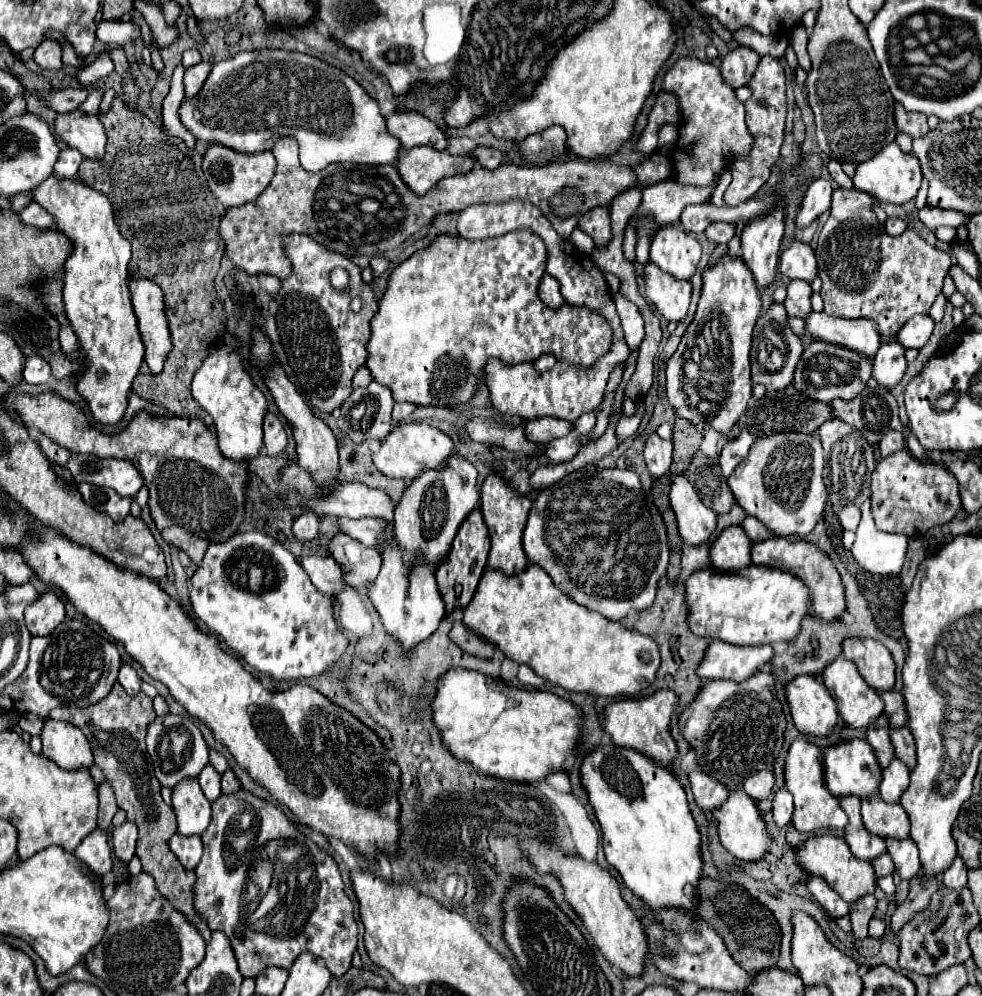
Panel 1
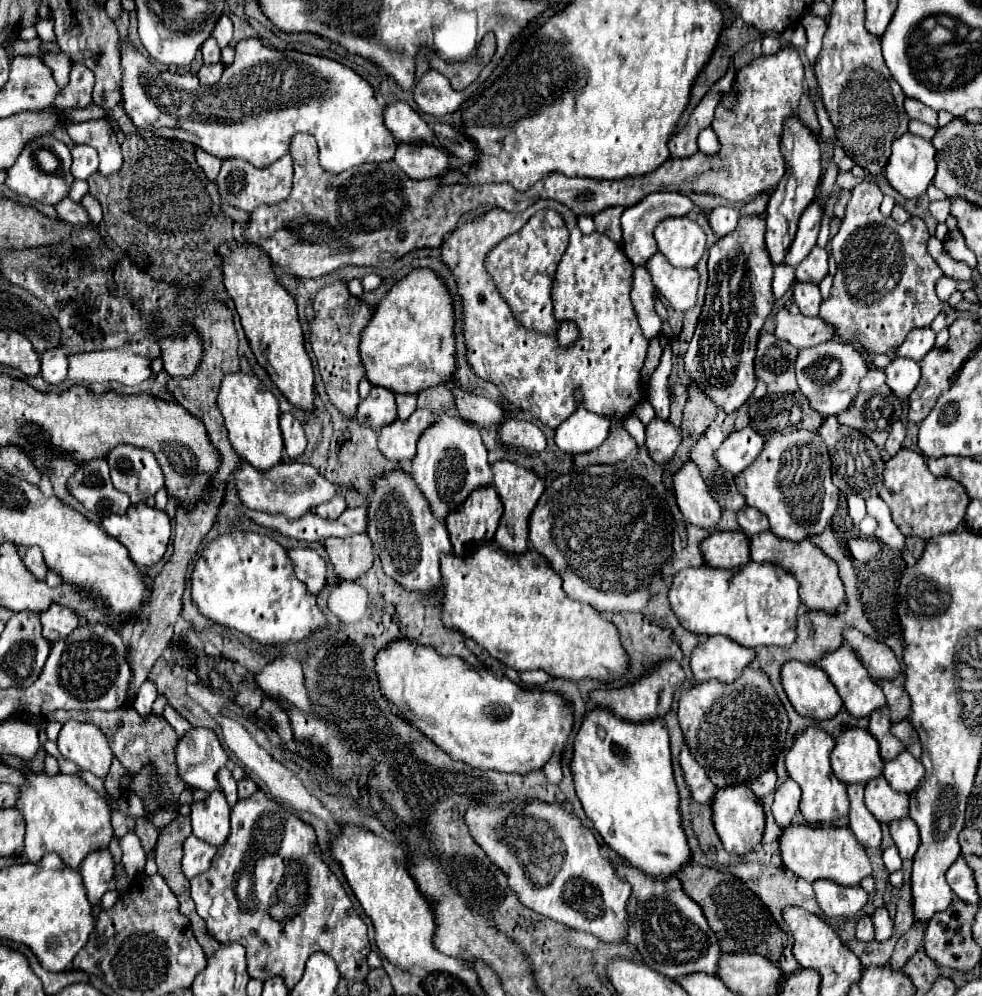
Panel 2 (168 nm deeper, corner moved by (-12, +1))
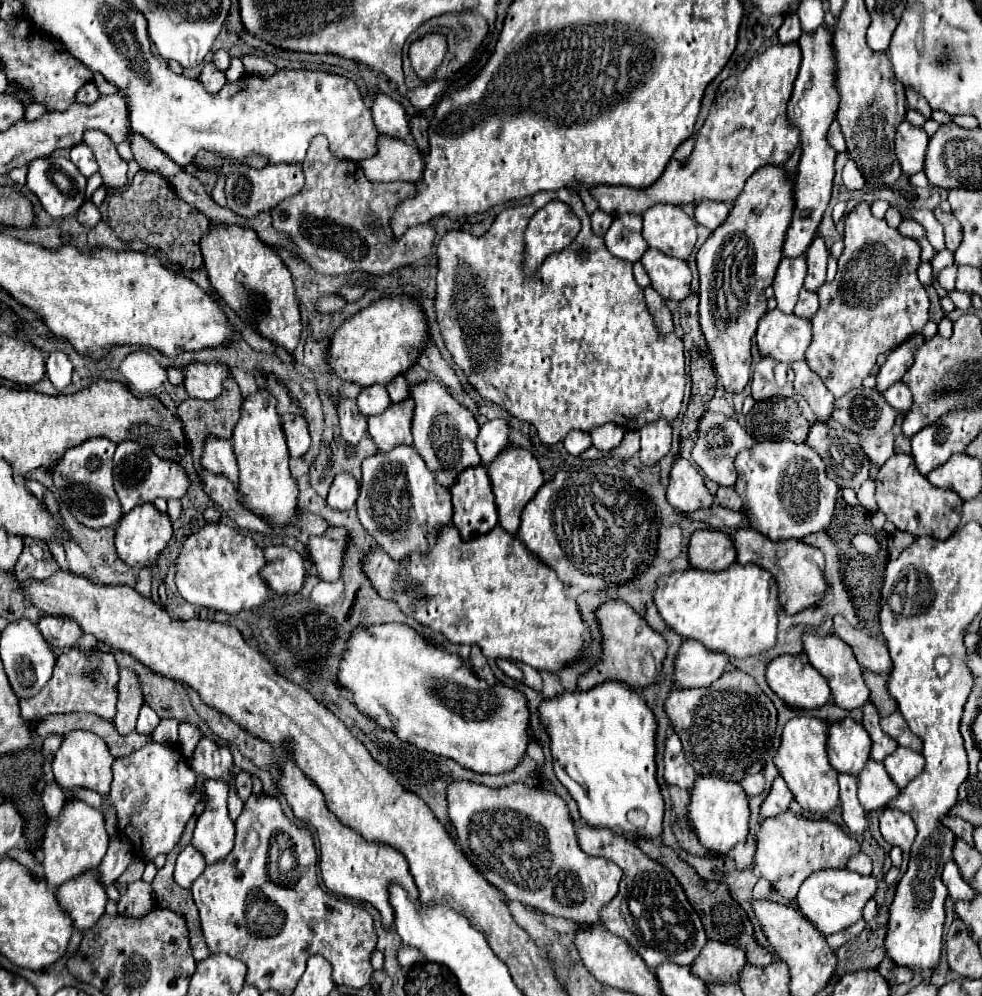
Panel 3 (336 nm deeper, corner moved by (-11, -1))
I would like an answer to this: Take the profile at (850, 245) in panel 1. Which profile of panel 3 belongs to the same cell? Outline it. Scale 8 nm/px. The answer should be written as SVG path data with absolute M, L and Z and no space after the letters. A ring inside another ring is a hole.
M859 202L857 208L845 218L845 252L839 258L837 276L833 282L825 282L819 288L819 310L811 320L813 340L805 352L807 364L821 376L835 398L845 392L859 388L861 382L871 374L877 356L899 346L905 336L915 334L925 326L929 314L929 298L923 284L917 278L919 266L919 244L911 238L901 236L895 228L887 226L871 214L867 202Z

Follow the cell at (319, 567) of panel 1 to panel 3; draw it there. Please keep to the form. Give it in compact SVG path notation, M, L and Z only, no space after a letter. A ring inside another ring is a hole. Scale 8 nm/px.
M267 546L263 554L267 564L259 574L265 584L277 594L297 594L307 574L305 558L285 546Z

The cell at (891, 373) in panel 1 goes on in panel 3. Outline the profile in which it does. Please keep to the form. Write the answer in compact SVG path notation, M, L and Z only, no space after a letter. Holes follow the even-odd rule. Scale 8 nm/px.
M903 382L893 384L893 386L891 386L883 396L885 396L887 404L889 404L895 412L899 412L899 414L909 412L909 410L911 410L911 406L913 406L911 392L909 392L909 388L907 388Z

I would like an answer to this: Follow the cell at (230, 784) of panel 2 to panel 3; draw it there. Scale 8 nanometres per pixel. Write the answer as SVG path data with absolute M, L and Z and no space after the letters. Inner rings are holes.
M231 786L229 788L229 816L231 816L231 820L237 820L241 810L243 810L243 802L235 796L235 786Z

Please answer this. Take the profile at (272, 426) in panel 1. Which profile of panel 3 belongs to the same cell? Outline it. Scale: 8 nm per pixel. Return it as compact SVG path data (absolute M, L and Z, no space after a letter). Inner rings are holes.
M285 414L281 418L281 424L283 424L291 458L301 458L309 450L309 444L311 444L305 418L299 414Z

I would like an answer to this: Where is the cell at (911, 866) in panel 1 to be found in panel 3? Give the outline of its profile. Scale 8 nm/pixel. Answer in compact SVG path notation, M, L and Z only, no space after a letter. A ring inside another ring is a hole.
M885 808L879 816L879 826L881 826L883 838L889 844L899 846L903 852L909 852L909 848L915 840L915 834L917 834L915 824L909 814L895 810L895 808Z

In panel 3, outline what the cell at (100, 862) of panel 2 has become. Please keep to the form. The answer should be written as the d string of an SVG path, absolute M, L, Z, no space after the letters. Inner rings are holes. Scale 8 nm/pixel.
M97 870L85 872L75 880L57 888L59 908L69 914L73 928L79 932L91 930L105 914L107 894L97 882Z

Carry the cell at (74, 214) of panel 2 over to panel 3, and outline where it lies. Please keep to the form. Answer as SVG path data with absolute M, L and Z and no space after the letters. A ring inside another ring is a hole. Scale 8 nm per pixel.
M87 200L87 202L83 204L83 208L77 212L77 220L79 220L83 226L93 228L93 226L99 224L99 220L101 220L101 212L99 212L99 208L97 208L91 200Z

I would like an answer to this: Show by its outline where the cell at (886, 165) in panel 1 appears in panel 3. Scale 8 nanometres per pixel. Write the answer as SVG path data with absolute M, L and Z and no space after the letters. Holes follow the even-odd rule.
M907 120L899 124L895 134L895 154L901 162L903 174L911 176L923 170L923 156L927 150L927 142L929 142L929 136L925 134L923 128L917 128Z

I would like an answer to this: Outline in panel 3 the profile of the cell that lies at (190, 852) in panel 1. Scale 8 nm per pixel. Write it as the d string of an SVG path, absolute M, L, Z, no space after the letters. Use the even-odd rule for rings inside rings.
M189 844L177 858L177 866L175 866L175 882L189 890L191 884L197 880L197 876L205 870L205 860L203 856Z

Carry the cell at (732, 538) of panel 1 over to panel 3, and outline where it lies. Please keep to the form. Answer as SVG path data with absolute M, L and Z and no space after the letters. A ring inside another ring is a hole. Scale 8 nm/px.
M695 530L687 546L689 566L697 570L723 570L735 562L735 548L731 536L721 530Z

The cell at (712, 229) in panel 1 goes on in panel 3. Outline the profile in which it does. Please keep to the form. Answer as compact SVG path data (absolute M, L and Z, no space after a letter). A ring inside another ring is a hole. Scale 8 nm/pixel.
M701 202L695 206L695 220L705 228L717 228L729 214L729 206L723 202Z

